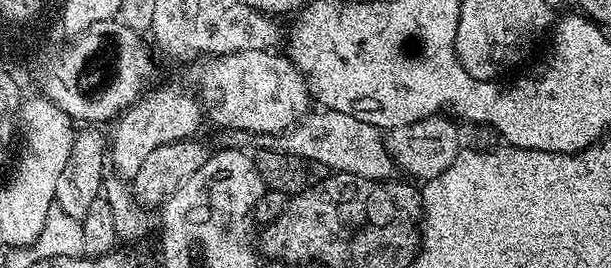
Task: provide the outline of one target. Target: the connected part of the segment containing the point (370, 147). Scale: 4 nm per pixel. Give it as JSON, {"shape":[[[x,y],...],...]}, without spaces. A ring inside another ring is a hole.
{"shape":[[[330,109],[313,111],[302,117],[292,129],[276,135],[248,133],[242,129],[221,129],[219,135],[221,135],[219,145],[222,149],[242,151],[274,149],[287,155],[299,155],[303,159],[315,159],[315,163],[323,163],[326,170],[333,173],[359,175],[363,179],[383,182],[388,182],[394,176],[392,173],[395,173],[393,159],[385,150],[382,130],[376,129],[371,123],[363,123],[363,119],[350,113]]]}

